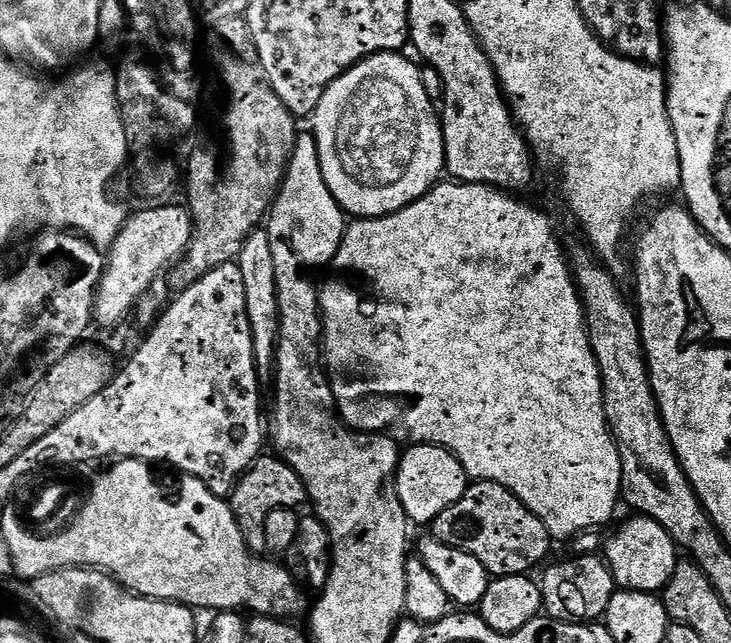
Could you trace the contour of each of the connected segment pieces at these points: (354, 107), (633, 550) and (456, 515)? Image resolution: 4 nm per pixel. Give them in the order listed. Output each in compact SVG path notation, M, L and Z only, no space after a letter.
M377 52L376 55L368 56L360 63L355 64L349 72L342 73L322 94L320 108L326 110L331 104L333 114L340 117L332 124L333 130L336 131L336 137L333 140L326 140L326 138L320 140L322 174L326 178L326 186L330 186L330 194L334 194L334 198L349 217L375 218L377 216L388 216L392 212L402 210L407 204L413 204L418 198L422 198L441 179L442 173L445 171L444 126L441 117L438 115L437 105L428 96L421 69L419 67L416 69L404 57L404 54L400 52Z
M629 515L629 520L602 544L602 556L621 589L659 593L670 582L678 563L676 539L649 516Z
M477 480L469 485L465 492L463 489L452 504L441 510L435 520L431 521L431 535L446 546L454 546L466 554L474 554L474 558L478 558L478 562L486 566L488 575L492 578L523 576L531 573L531 568L539 569L549 559L548 551L554 547L552 535L548 533L544 523L522 503L511 488L493 480Z

